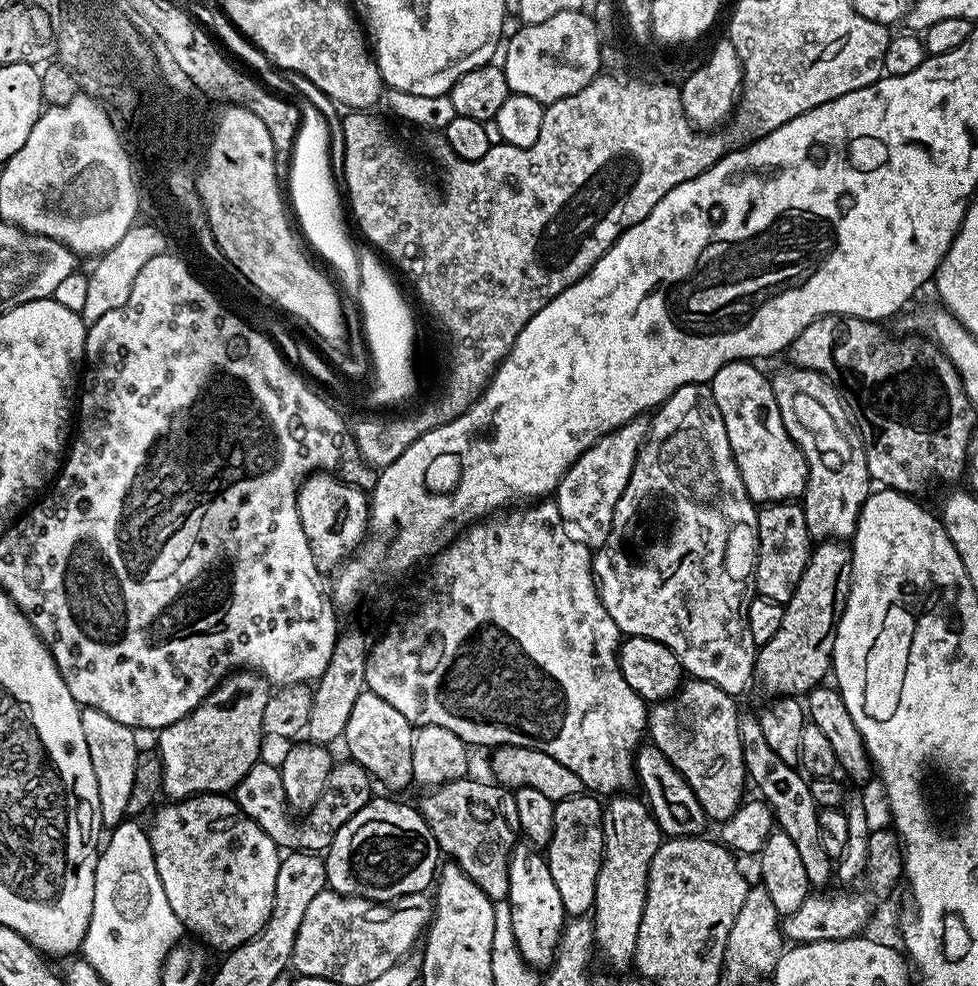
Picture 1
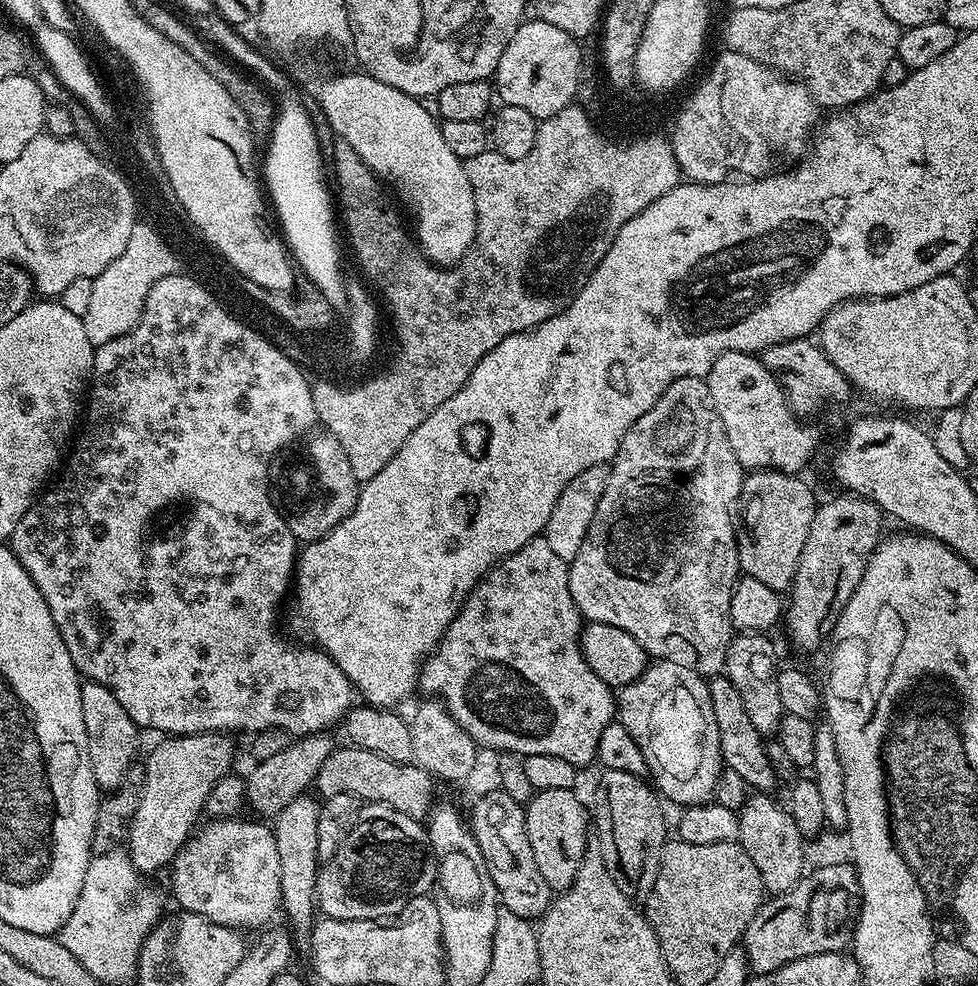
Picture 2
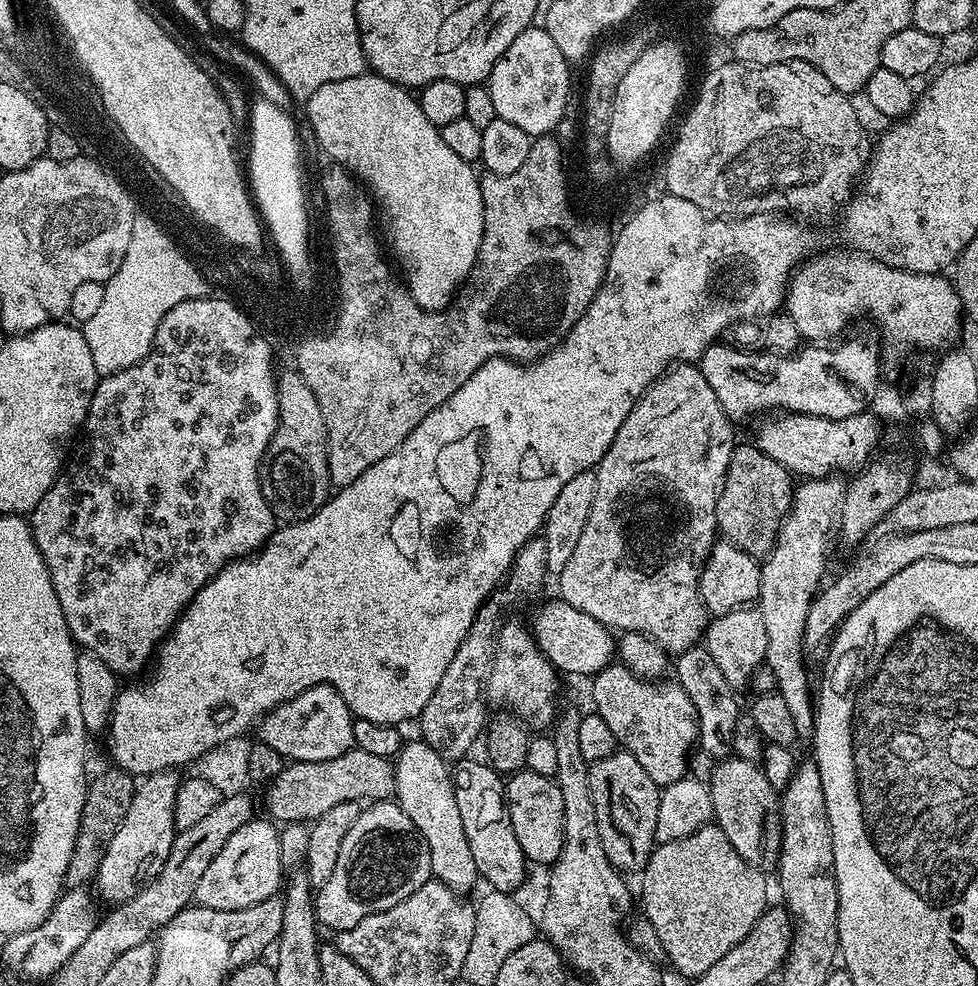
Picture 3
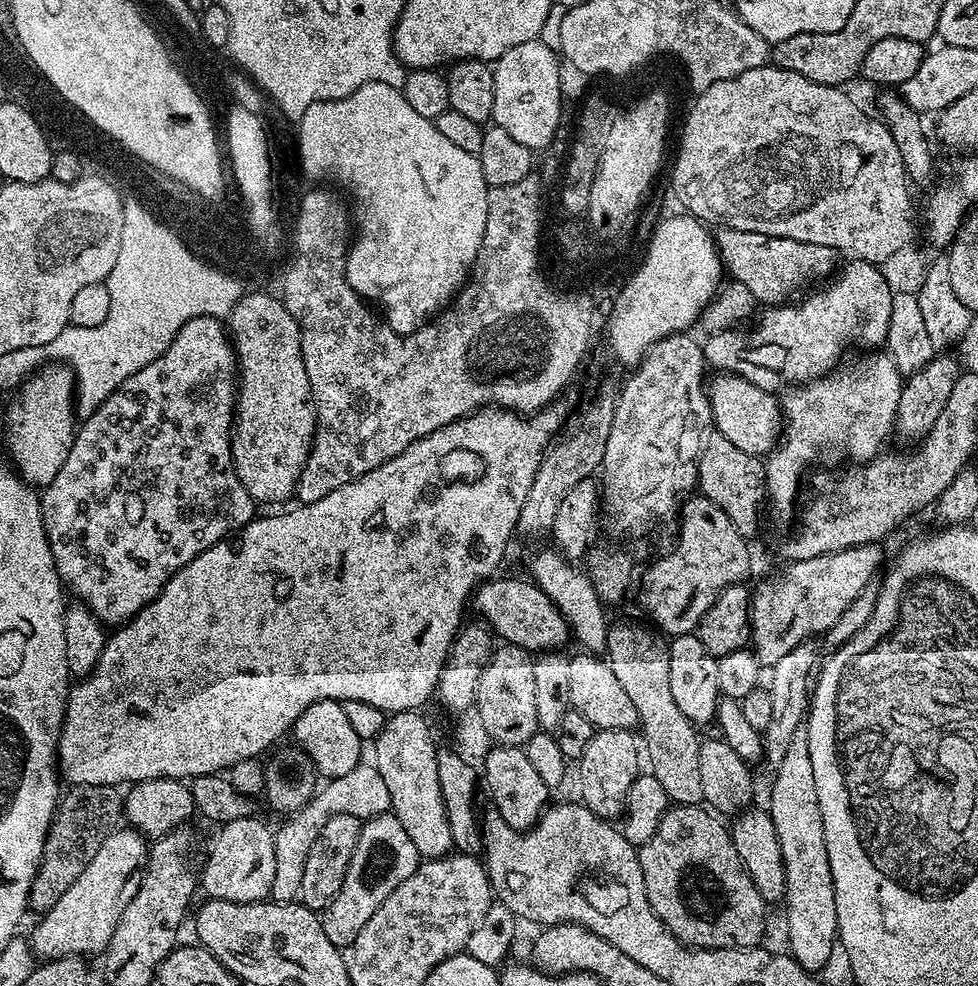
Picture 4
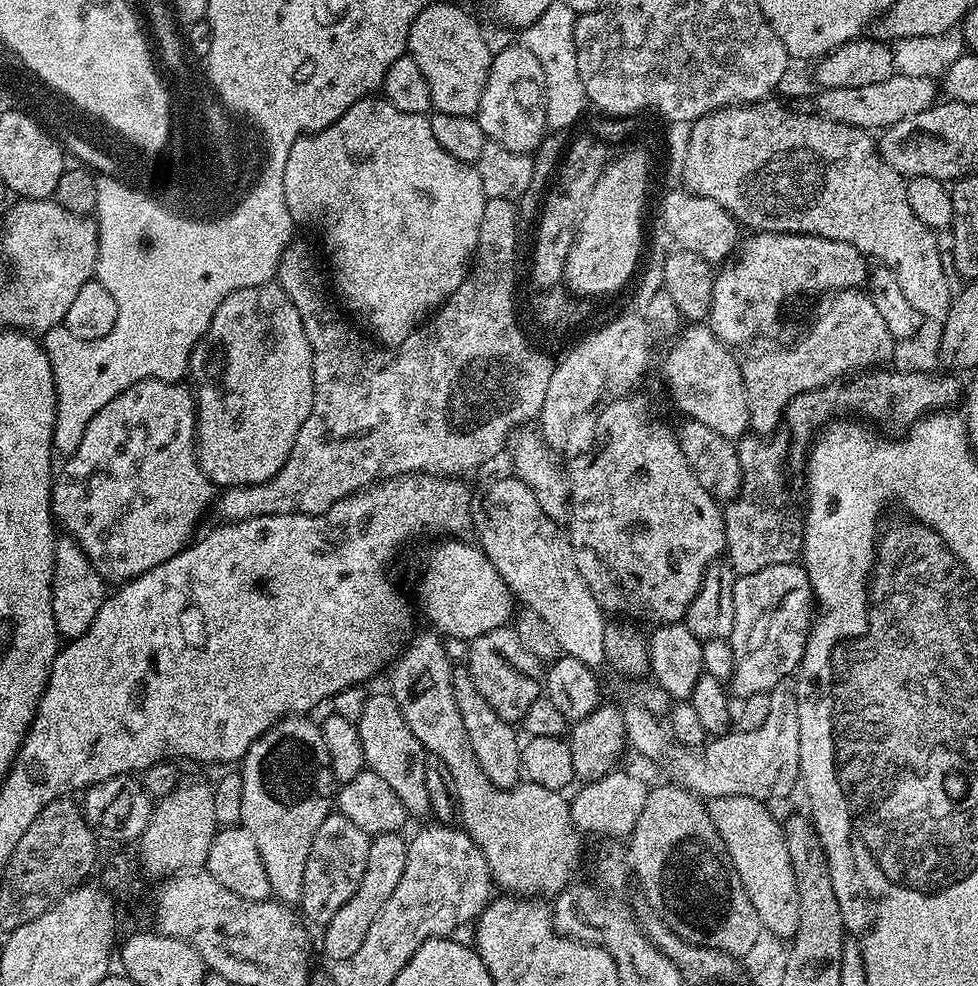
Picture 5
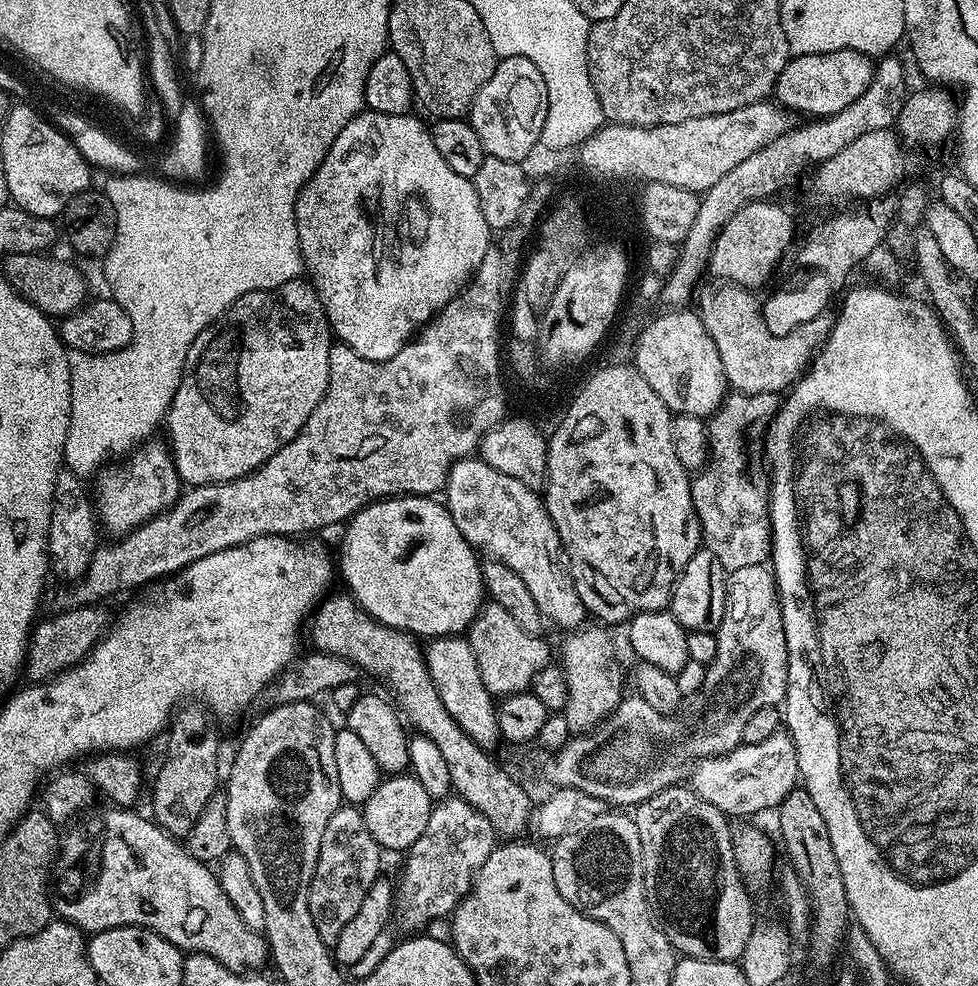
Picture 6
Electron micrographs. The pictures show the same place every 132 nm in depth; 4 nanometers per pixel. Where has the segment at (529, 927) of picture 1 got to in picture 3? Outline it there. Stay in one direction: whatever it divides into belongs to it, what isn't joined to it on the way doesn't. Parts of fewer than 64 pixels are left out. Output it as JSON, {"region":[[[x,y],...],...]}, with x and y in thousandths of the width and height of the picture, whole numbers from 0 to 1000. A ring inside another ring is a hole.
{"region":[[[475,769],[465,776],[462,783],[464,805],[468,809],[468,823],[472,825],[472,839],[476,842],[476,854],[481,854],[481,866],[485,869],[488,889],[495,892],[502,904],[527,906],[536,897],[536,887],[542,881],[541,873],[530,858],[526,838],[521,834],[516,792],[502,775]]]}

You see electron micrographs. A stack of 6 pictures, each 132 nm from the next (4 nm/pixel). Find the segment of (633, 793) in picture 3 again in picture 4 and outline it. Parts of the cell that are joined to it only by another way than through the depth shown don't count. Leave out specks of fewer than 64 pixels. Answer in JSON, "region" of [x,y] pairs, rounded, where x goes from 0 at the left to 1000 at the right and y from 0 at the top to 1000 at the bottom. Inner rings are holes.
{"region":[[[615,738],[606,741],[603,748],[603,757],[599,757],[599,765],[595,765],[595,769],[591,773],[593,779],[593,807],[598,819],[602,819],[606,826],[613,829],[615,832],[623,834],[637,829],[640,823],[642,806],[644,805],[644,797],[650,791],[650,788],[656,783],[656,763],[652,758],[652,751],[646,747],[647,743],[643,739],[624,740],[623,738]]]}

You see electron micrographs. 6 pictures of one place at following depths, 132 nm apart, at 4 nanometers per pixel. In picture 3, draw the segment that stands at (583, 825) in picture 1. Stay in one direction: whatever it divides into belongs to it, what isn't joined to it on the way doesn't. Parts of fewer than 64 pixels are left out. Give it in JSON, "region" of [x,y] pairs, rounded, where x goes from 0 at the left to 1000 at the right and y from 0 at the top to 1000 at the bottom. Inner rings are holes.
{"region":[[[539,781],[525,783],[517,791],[517,810],[521,834],[526,838],[530,858],[534,858],[537,872],[545,877],[563,878],[573,869],[573,863],[577,857],[575,801],[567,790]]]}

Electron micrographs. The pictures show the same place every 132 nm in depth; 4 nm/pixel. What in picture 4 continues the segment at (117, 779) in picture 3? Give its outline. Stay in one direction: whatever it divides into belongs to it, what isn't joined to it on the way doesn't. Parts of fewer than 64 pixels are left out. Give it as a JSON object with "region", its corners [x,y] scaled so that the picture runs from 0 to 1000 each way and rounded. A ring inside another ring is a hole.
{"region":[[[75,795],[62,806],[37,889],[31,899],[29,919],[34,926],[50,925],[55,915],[59,915],[59,911],[63,911],[63,907],[76,899],[80,886],[92,878],[92,870],[100,866],[100,858],[104,858],[110,847],[119,843],[125,832],[123,802],[122,798],[112,795]]]}

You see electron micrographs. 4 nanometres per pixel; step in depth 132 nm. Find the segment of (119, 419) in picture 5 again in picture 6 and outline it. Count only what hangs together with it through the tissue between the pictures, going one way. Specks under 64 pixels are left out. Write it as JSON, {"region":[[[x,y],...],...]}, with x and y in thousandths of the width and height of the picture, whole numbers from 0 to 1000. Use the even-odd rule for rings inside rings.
{"region":[[[155,449],[144,450],[130,463],[127,470],[131,471],[117,476],[116,479],[107,478],[97,488],[96,519],[100,524],[101,534],[105,539],[107,535],[108,539],[116,540],[116,545],[122,546],[128,540],[135,540],[163,519],[169,519],[186,502],[186,488],[176,468],[175,457],[167,449]]]}

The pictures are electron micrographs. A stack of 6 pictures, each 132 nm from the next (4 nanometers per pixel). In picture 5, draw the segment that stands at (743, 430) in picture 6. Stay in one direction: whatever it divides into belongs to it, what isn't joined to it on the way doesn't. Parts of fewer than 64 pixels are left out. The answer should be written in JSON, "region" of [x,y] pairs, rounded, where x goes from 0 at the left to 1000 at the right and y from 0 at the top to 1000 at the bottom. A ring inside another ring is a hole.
{"region":[[[896,375],[893,376],[891,379],[893,381],[888,381],[884,383],[884,385],[875,385],[872,387],[872,389],[867,389],[864,391],[864,394],[859,394],[860,391],[848,391],[846,394],[833,394],[832,396],[828,396],[827,398],[821,398],[820,400],[816,400],[814,403],[809,406],[806,410],[806,416],[802,420],[802,425],[800,427],[800,439],[802,438],[802,442],[804,445],[806,445],[806,458],[810,462],[818,462],[821,463],[823,461],[824,455],[827,453],[828,447],[848,429],[849,424],[854,423],[856,421],[855,414],[857,417],[859,417],[859,420],[863,420],[866,418],[863,418],[866,416],[866,414],[869,414],[871,416],[878,415],[881,418],[904,418],[908,417],[908,422],[910,425],[913,426],[916,430],[924,430],[923,432],[931,432],[937,429],[938,426],[942,425],[946,420],[952,419],[954,416],[965,416],[968,415],[970,412],[978,412],[973,410],[978,410],[981,408],[983,409],[984,406],[984,389],[982,394],[982,385],[978,381],[957,381],[958,379],[950,380],[950,378],[947,377],[930,377],[927,375],[911,375],[912,377],[904,377],[908,375]],[[765,440],[756,447],[757,475],[761,478],[761,486],[756,503],[739,512],[740,540],[742,547],[742,568],[754,582],[774,580],[783,574],[809,572],[819,563],[822,555],[822,529],[820,515],[814,511],[806,511],[802,504],[802,483],[793,479],[798,471],[789,467],[789,454],[776,441]]]}

